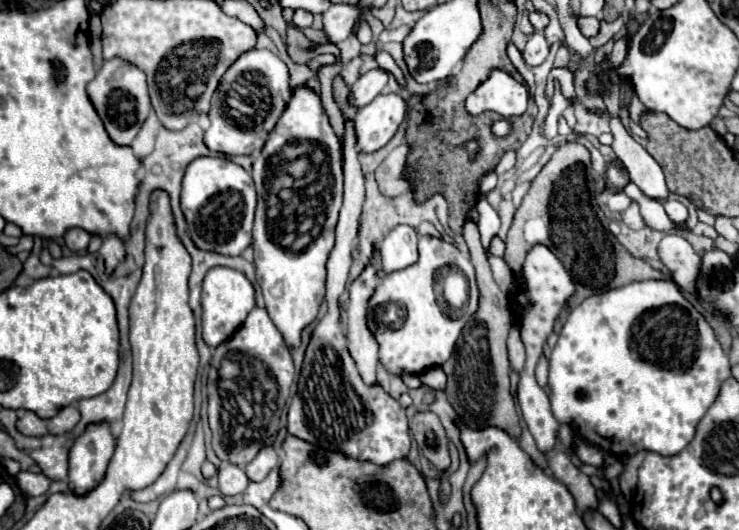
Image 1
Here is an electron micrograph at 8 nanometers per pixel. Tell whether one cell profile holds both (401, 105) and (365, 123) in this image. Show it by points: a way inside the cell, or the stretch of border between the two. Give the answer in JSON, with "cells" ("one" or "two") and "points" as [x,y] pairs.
{"cells":"one","points":[[385,115]]}

